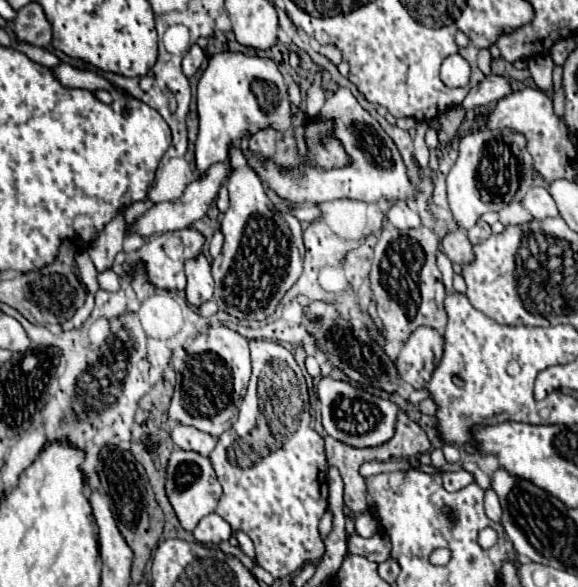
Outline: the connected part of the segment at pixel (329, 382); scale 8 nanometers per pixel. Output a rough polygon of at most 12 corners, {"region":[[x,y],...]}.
{"region":[[332,376],[318,380],[322,426],[354,448],[394,436],[398,406]]}

